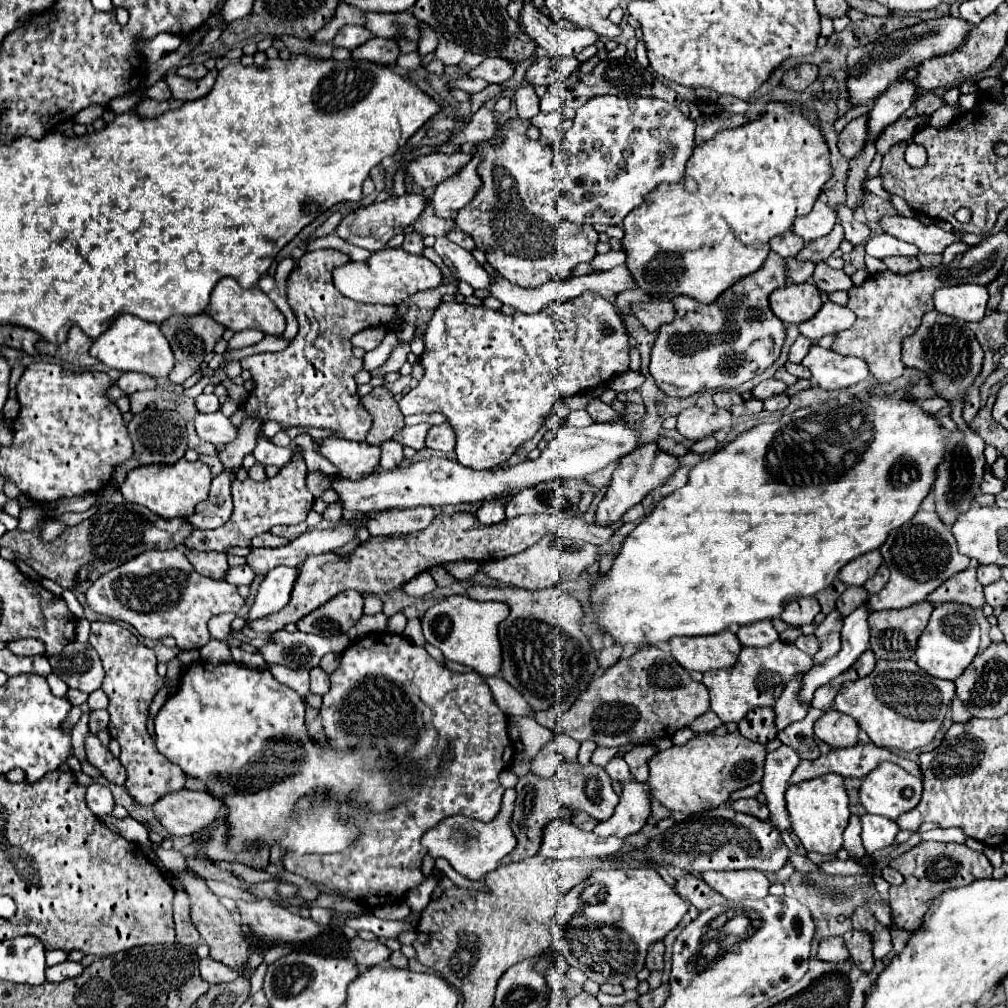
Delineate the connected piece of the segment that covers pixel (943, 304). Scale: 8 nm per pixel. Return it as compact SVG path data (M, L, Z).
M961 284L943 290L935 290L933 304L935 310L957 320L979 322L985 316L987 308L987 288L977 284Z

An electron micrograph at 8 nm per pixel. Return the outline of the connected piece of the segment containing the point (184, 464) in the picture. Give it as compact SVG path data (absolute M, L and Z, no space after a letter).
M181 458L175 464L163 464L163 466L151 464L151 466L141 466L131 470L119 490L127 502L141 504L151 512L155 512L157 516L183 518L183 516L191 516L195 510L195 504L207 498L209 486L211 486L209 466L201 460L187 462L185 458Z

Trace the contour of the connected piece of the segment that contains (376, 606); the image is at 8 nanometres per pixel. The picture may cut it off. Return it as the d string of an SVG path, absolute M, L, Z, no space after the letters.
M367 594L365 596L365 614L377 614L383 610L383 602L379 596L371 596Z

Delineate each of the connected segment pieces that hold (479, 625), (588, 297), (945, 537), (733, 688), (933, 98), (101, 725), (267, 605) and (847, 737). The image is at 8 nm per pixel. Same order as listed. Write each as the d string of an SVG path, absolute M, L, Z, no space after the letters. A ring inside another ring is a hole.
M449 596L443 602L431 606L421 624L429 644L439 648L451 662L465 664L481 676L495 676L501 668L501 646L497 626L509 614L509 606L503 602L475 602L469 596Z
M583 294L583 298L577 298L577 302L553 302L553 306L547 306L541 314L529 314L529 316L517 314L517 312L515 312L515 316L505 316L501 310L491 310L485 306L471 306L465 302L461 302L461 304L457 304L457 302L445 304L443 302L435 310L433 318L429 320L423 340L425 340L425 346L429 350L425 354L425 358L421 358L421 364L425 368L425 376L421 378L417 388L413 388L409 394L405 394L399 400L401 412L403 414L419 414L419 412L441 412L441 414L445 414L449 424L453 426L453 430L457 434L455 454L457 454L459 464L463 464L467 468L475 468L475 470L491 470L491 468L497 468L503 462L507 462L521 444L525 444L529 438L535 436L535 432L541 428L541 418L551 412L551 408L557 400L563 400L563 398L575 396L577 392L595 388L603 382L609 382L609 378L613 378L615 374L629 370L629 334L625 332L625 324L621 320L621 316L617 314L615 306L607 298L603 298L601 294Z
M919 510L905 526L893 530L893 534L889 534L889 538L885 540L885 544L879 548L883 560L887 562L889 570L891 570L891 578L887 582L887 586L879 592L869 596L869 610L889 610L889 608L907 608L913 606L917 602L923 602L935 588L939 588L947 578L951 578L953 574L965 570L969 566L969 558L965 558L963 554L959 554L957 550L957 542L951 534L949 528L945 528L945 524L937 518L935 512L925 512Z
M775 640L763 648L743 648L735 666L727 670L713 670L703 674L703 684L711 694L711 710L721 722L741 722L749 710L759 706L775 706L785 686L813 668L813 658L801 652L795 644Z
M921 94L915 100L915 108L919 116L931 116L941 106L945 106L945 100L941 94Z
M95 710L89 714L89 730L93 734L109 728L109 712L107 710Z
M291 566L273 568L259 586L255 604L249 610L249 620L257 620L285 608L297 578L299 578L299 568L291 568Z
M829 710L815 722L815 736L831 748L849 748L859 744L859 726L847 714Z

